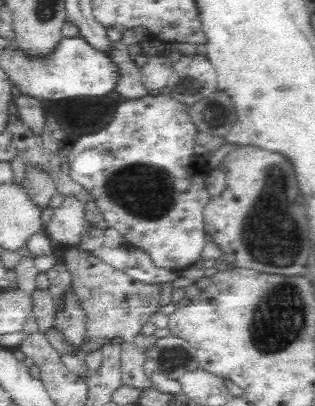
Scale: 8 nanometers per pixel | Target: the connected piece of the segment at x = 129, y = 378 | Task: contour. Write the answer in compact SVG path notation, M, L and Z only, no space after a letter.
M124 341L121 347L122 384L136 389L154 387L145 375L143 364L146 357L132 341Z

